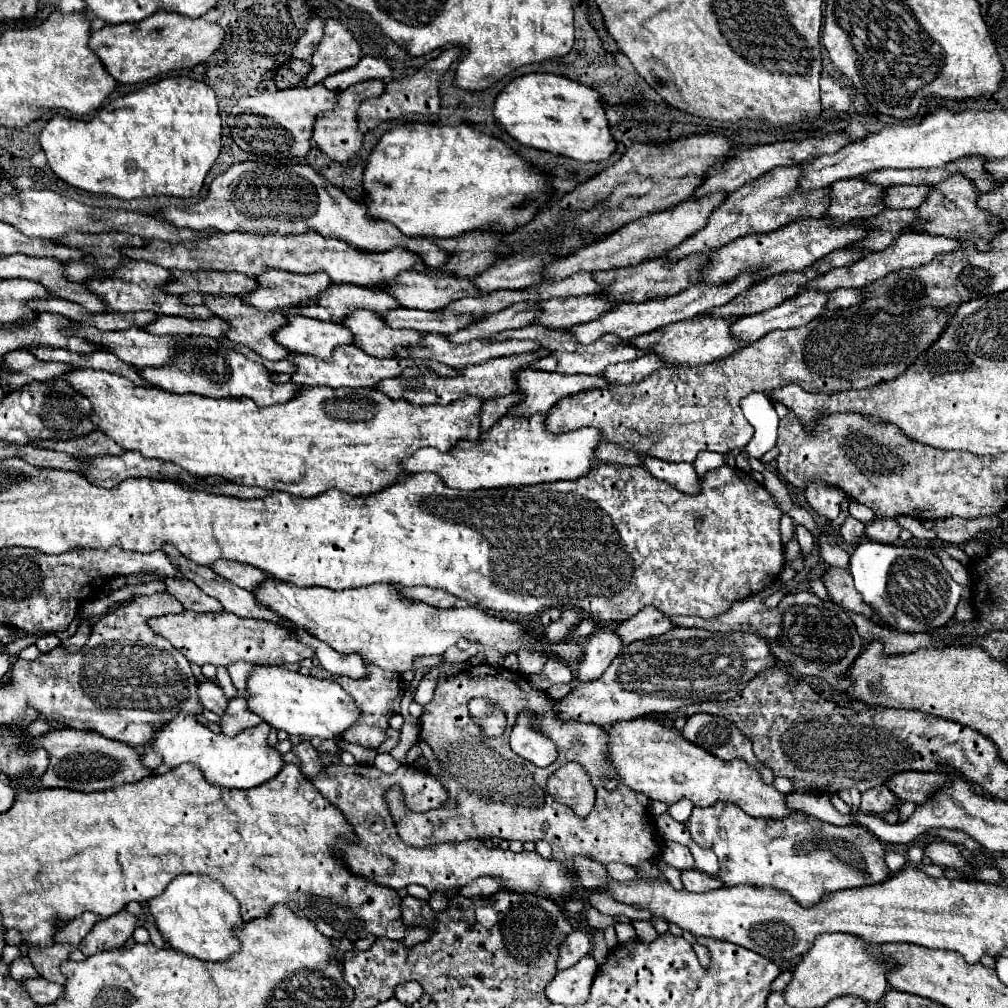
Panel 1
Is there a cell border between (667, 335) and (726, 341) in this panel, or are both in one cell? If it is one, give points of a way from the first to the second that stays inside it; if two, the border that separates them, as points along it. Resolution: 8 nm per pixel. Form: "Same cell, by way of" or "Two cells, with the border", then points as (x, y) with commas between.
Same cell, by way of (665, 341), (693, 351)

